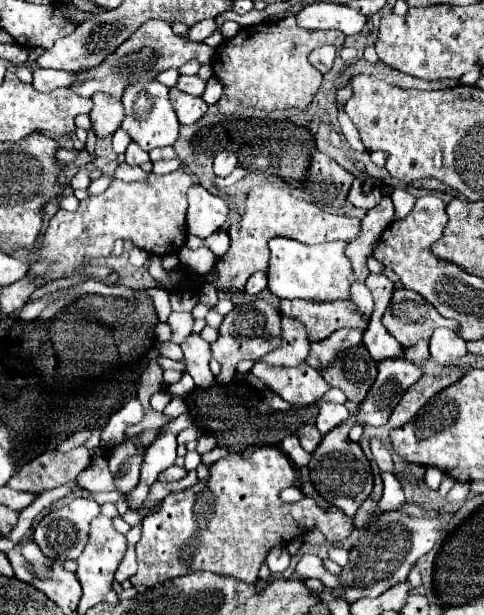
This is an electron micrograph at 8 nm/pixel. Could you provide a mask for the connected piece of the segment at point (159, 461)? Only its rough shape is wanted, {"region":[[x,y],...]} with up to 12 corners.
{"region":[[187,411],[145,448],[141,480],[129,494],[131,506],[145,500],[157,474],[175,464],[175,438],[192,424]]}

